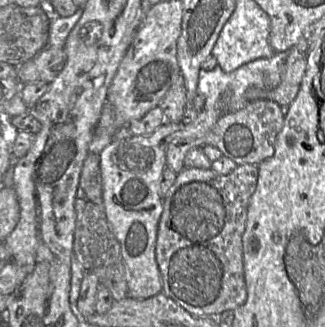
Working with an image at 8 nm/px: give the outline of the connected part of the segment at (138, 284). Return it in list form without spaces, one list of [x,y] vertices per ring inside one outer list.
[[[224,106],[201,110],[189,124],[164,121],[149,135],[113,139],[99,152],[103,207],[109,227],[120,244],[121,260],[127,271],[128,297],[147,299],[162,291],[155,245],[163,210],[160,180],[166,166],[167,145],[173,139],[204,136],[224,112]]]

